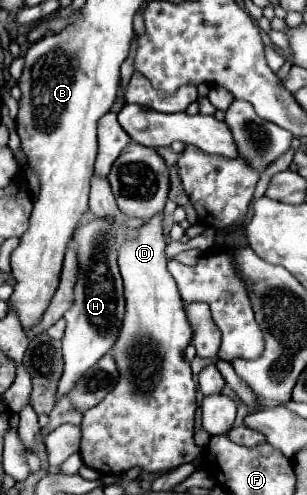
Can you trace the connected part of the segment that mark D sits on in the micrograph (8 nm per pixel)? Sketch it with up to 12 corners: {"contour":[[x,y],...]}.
{"contour":[[163,213],[119,249],[119,381],[83,413],[91,467],[193,463],[193,331]]}

